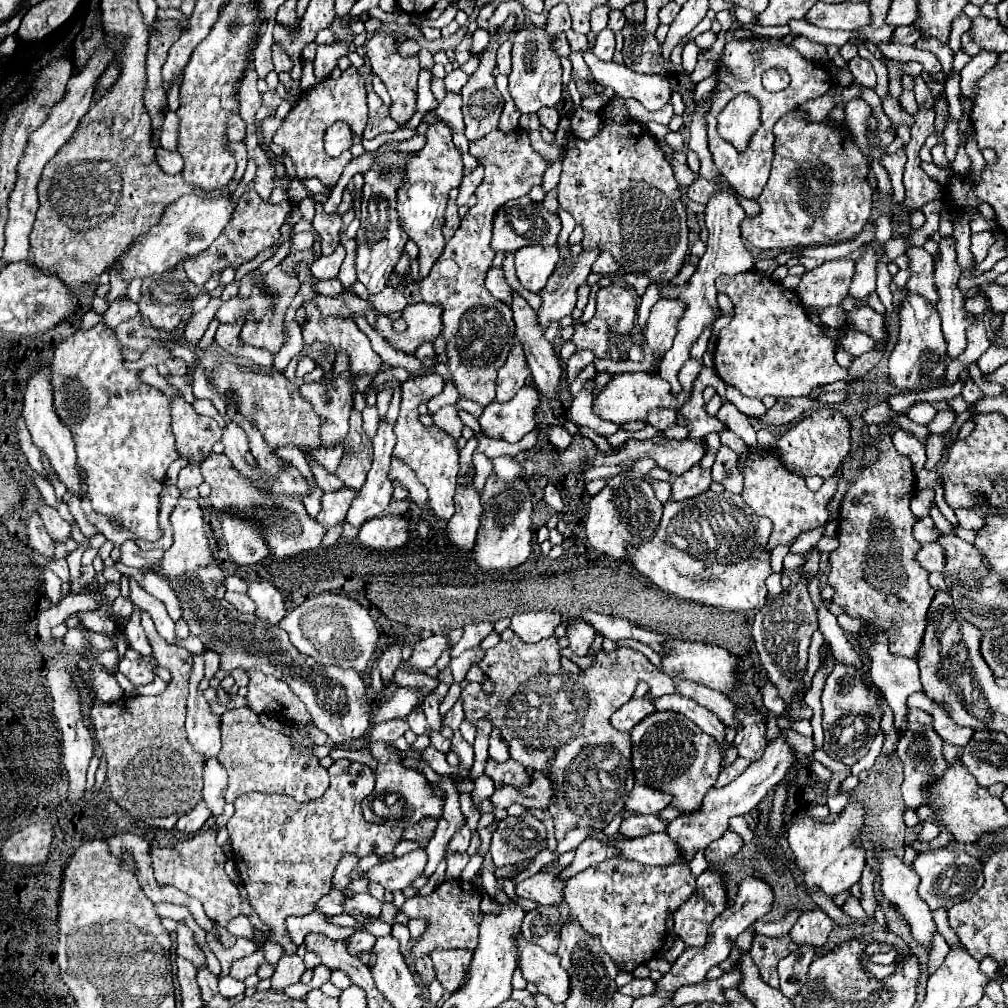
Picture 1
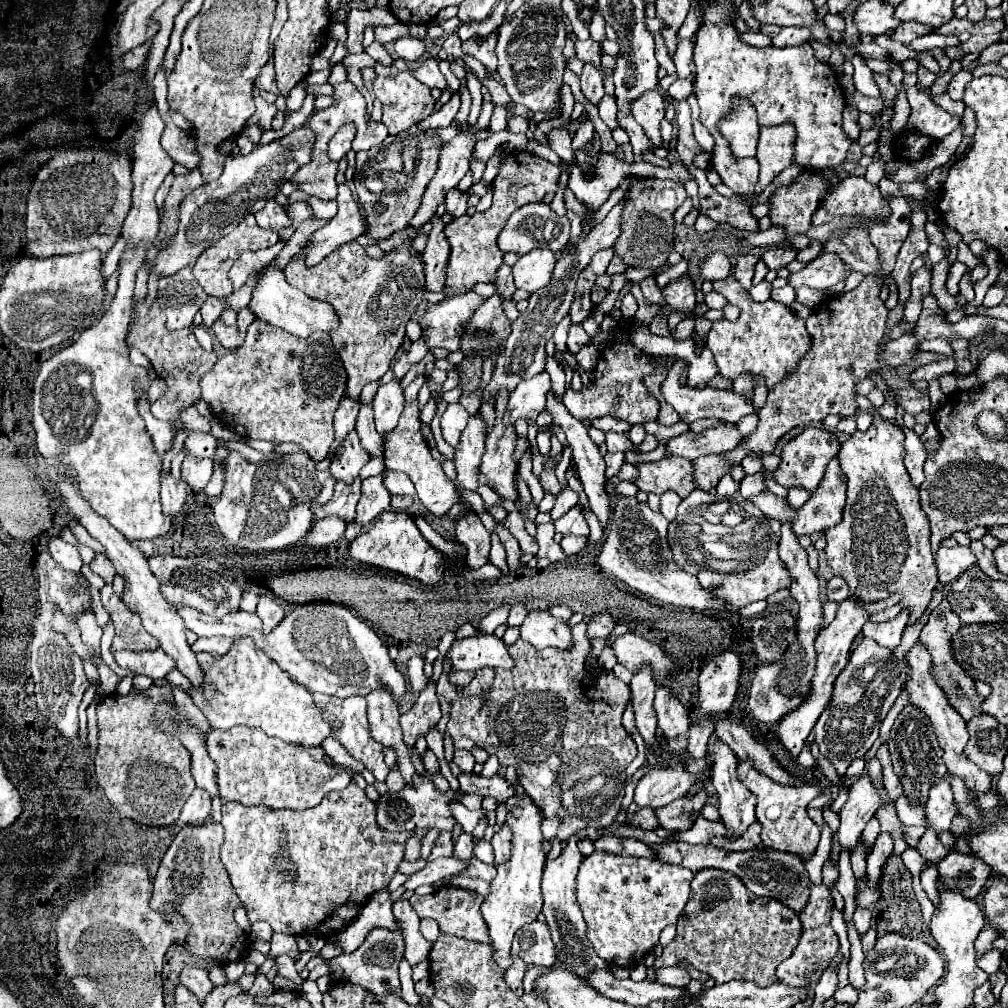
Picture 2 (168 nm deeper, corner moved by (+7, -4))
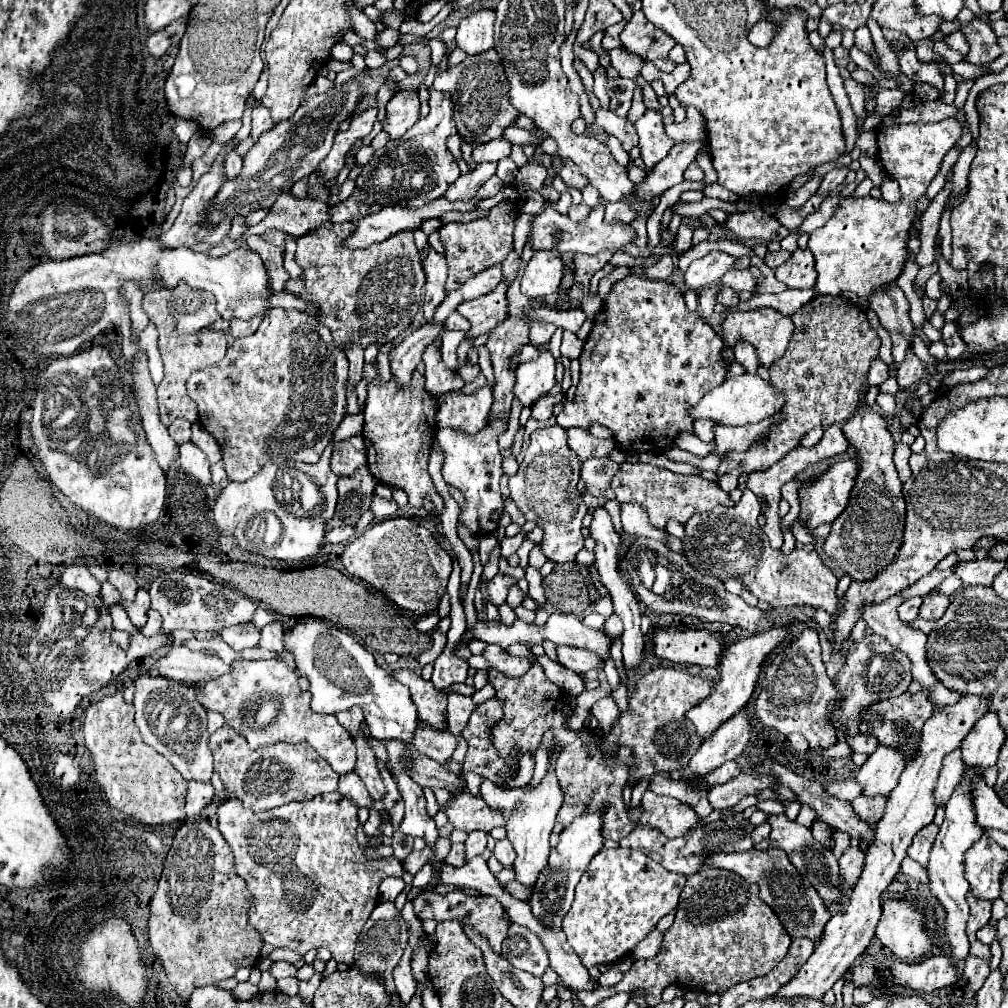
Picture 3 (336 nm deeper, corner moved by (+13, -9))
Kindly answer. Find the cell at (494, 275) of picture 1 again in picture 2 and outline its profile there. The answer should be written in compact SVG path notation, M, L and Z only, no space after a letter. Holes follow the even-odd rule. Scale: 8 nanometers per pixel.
M504 263L504 265L498 269L498 279L494 281L494 285L496 285L496 289L498 289L506 299L512 297L512 293L516 291L516 285L514 285L514 277L512 277L512 267L510 267L510 265Z

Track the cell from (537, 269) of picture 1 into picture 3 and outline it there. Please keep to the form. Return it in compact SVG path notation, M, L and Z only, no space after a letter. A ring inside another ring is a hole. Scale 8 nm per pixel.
M536 254L530 258L522 276L522 294L528 298L546 296L558 290L564 264L560 254Z

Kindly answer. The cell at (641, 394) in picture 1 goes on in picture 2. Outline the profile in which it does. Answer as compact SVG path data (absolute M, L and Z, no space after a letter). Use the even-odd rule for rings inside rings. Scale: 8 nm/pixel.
M684 359L676 361L674 367L670 369L670 373L668 373L664 385L662 385L664 399L678 411L678 415L680 415L682 421L694 423L696 419L702 419L702 417L710 417L710 415L712 415L712 419L720 419L720 421L728 421L728 423L738 423L742 417L756 413L754 403L748 401L744 395L734 393L732 389L714 389L714 387L698 389L698 387L682 387L682 385L680 385L680 375L682 375L684 369L686 369L686 361L684 361Z

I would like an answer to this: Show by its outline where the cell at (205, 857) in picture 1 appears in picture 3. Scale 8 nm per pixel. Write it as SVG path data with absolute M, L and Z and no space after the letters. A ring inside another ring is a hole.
M204 820L186 822L184 826L180 826L172 842L172 848L166 856L158 890L150 902L148 938L154 948L154 954L162 962L170 982L176 986L184 1002L188 1000L190 992L196 986L214 984L218 980L234 976L234 972L242 966L252 968L258 964L262 938L258 938L258 932L248 924L246 918L248 896L250 894L246 894L246 884L242 882L242 878L234 874L234 856L230 854L230 848L226 846L222 834Z

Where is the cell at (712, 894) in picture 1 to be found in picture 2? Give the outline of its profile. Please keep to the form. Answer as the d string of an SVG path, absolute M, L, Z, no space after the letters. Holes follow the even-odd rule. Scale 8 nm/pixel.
M702 869L692 879L690 899L684 907L684 913L678 919L676 937L664 947L664 953L654 961L652 969L656 971L660 967L674 967L680 961L686 961L694 969L710 975L716 981L716 985L738 979L738 981L754 981L758 987L768 987L768 985L778 981L776 979L776 967L786 957L792 955L792 951L798 945L800 933L802 933L800 919L790 907L782 905L776 899L754 895L732 873L724 873L722 869Z

